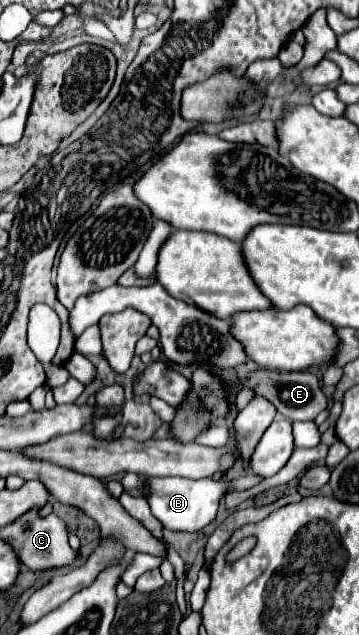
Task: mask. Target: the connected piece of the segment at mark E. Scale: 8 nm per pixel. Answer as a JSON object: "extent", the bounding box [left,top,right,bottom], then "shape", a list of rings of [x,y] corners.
{"extent":[242,370,328,422],"shape":[[[258,370],[258,372],[252,372],[250,374],[250,380],[242,384],[244,386],[252,386],[256,390],[258,396],[264,396],[268,398],[280,414],[284,414],[288,420],[292,422],[304,422],[304,420],[314,420],[322,410],[328,408],[328,398],[326,394],[320,390],[320,382],[318,382],[318,376],[308,372],[308,370],[302,370],[302,372],[266,372],[266,370]]]}

